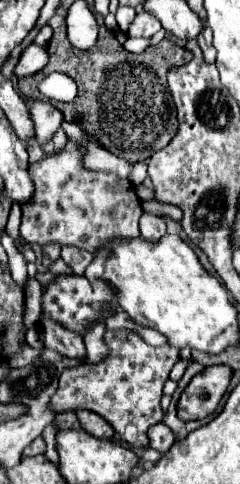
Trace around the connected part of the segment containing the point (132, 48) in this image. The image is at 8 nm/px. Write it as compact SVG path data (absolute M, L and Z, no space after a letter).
M126 38L126 42L124 42L124 48L128 50L128 52L132 52L132 54L140 54L140 52L144 52L146 48L150 46L150 38Z

